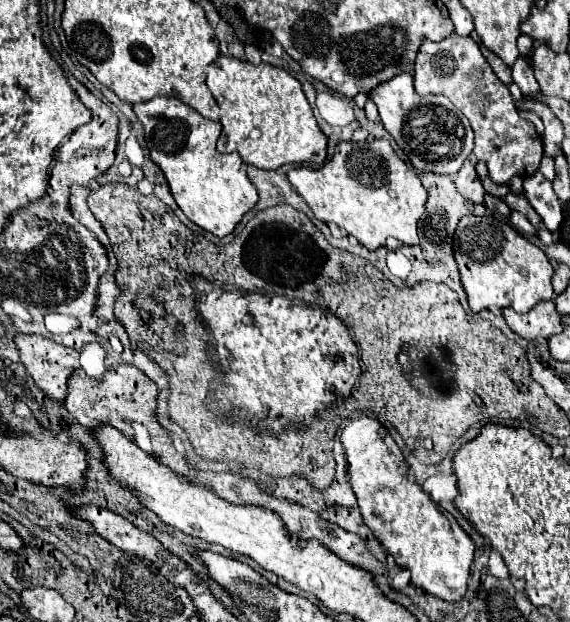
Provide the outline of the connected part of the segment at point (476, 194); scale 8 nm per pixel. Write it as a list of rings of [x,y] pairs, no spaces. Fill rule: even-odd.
[[[467,160],[463,164],[463,168],[457,172],[457,178],[455,178],[455,186],[459,190],[459,194],[471,202],[477,202],[477,204],[483,204],[483,196],[485,196],[485,190],[481,186],[481,180],[475,172],[475,164],[471,164],[471,160]]]

